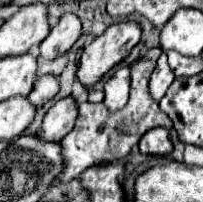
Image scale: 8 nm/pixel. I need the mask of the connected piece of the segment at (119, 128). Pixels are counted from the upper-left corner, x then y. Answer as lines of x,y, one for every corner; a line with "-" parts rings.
150,49
144,57
140,57
138,61
134,61
130,65
130,101
124,109
110,113
103,102
90,103
87,101
80,103
80,115
78,115
74,129
60,141
64,161
66,161
66,169
62,171
62,177
58,177
60,181
78,179
80,173
90,165
126,157
130,153
130,149
134,145
138,145
140,137
148,129
154,129
154,127
172,129
170,117
158,107
158,103
152,101
152,97
148,93
148,79
150,79
150,73
152,73
160,53
162,53
160,49

